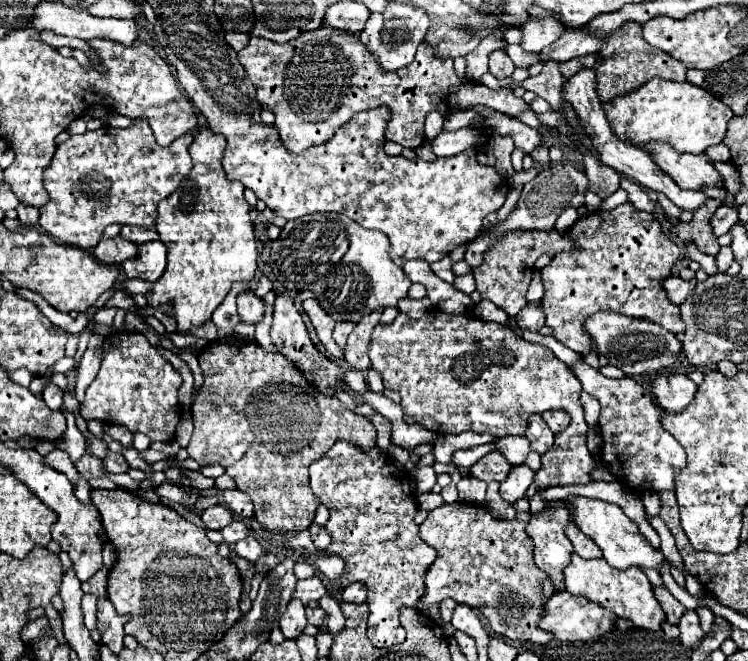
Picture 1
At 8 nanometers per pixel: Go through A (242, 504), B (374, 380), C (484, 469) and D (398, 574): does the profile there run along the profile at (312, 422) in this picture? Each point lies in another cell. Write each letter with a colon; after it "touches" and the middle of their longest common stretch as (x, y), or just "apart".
A: touches (250, 499)
B: apart
C: apart
D: touches (324, 454)

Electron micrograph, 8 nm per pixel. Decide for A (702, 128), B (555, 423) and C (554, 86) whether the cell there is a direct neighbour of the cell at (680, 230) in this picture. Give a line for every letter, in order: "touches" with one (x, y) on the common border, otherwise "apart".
A: apart
B: apart
C: apart

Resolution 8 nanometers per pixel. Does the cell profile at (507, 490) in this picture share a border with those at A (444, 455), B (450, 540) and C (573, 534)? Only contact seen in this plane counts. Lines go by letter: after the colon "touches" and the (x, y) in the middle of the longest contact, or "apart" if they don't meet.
A: apart
B: apart
C: apart

